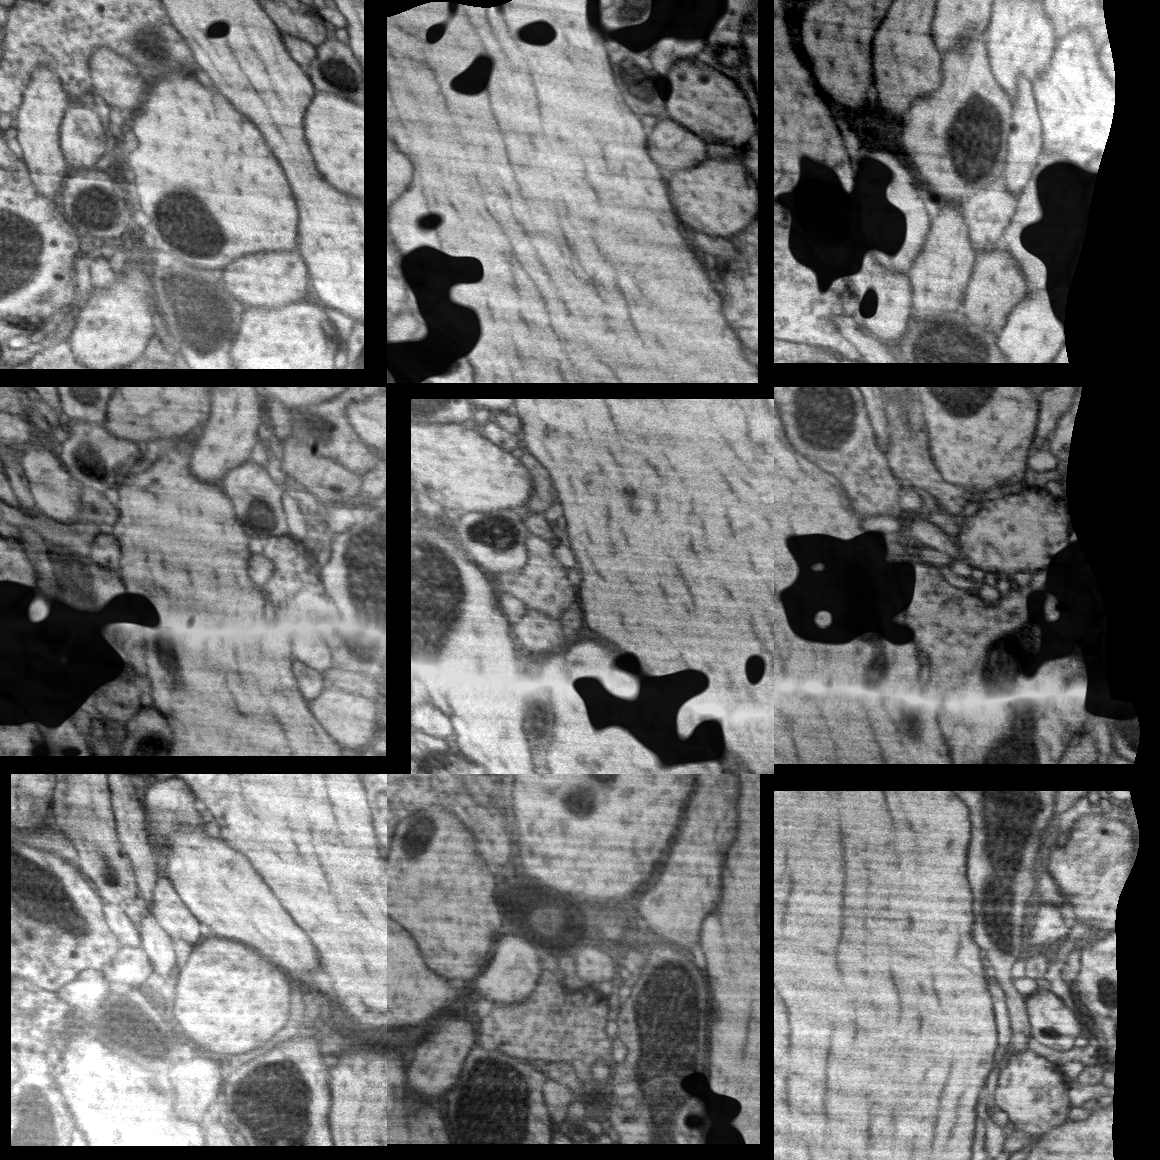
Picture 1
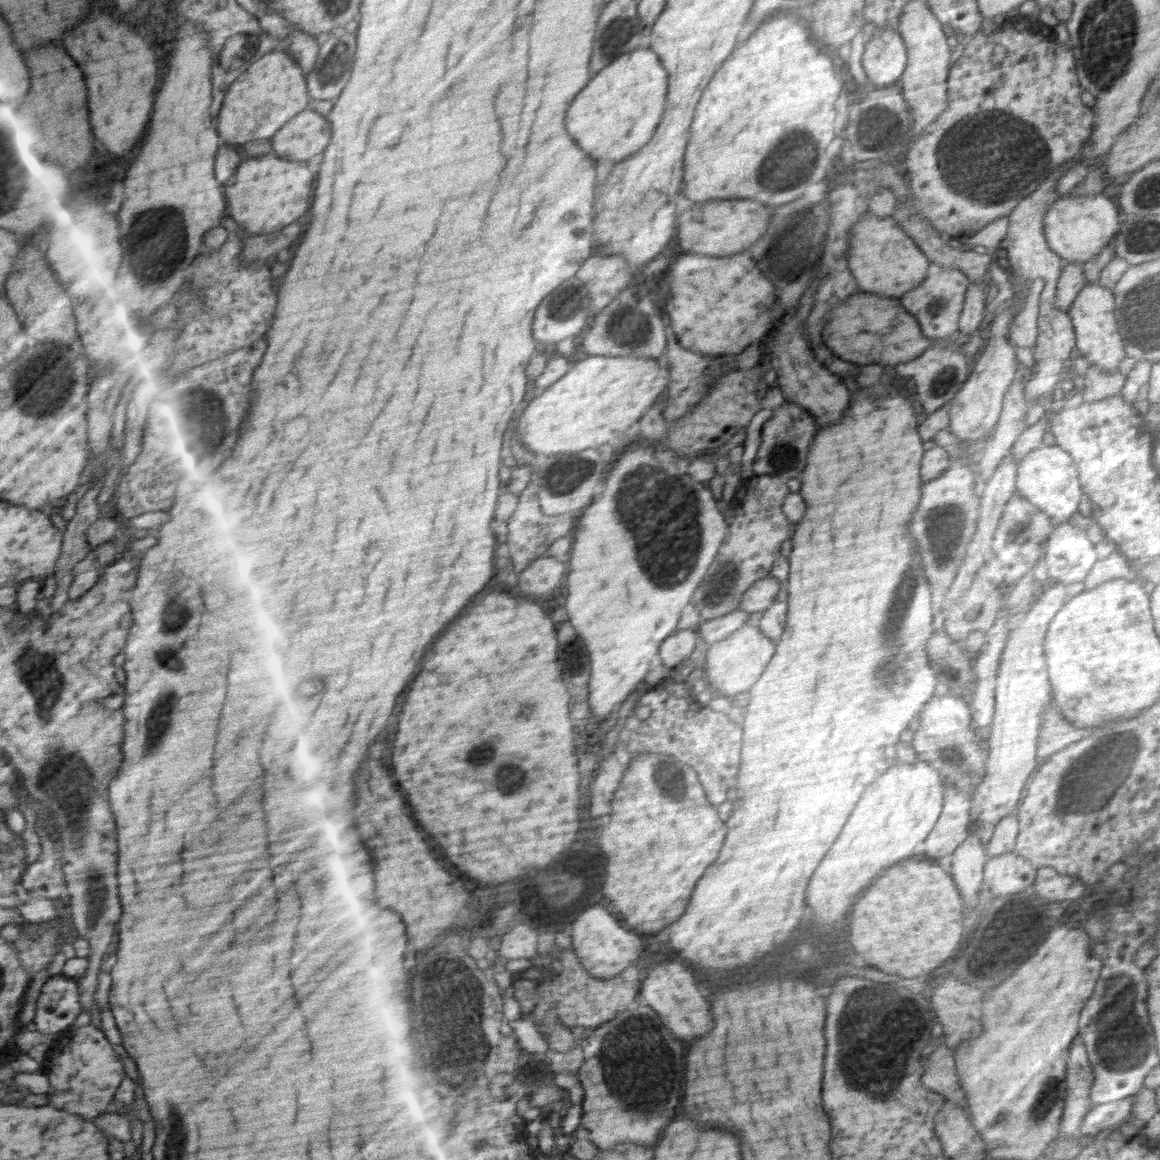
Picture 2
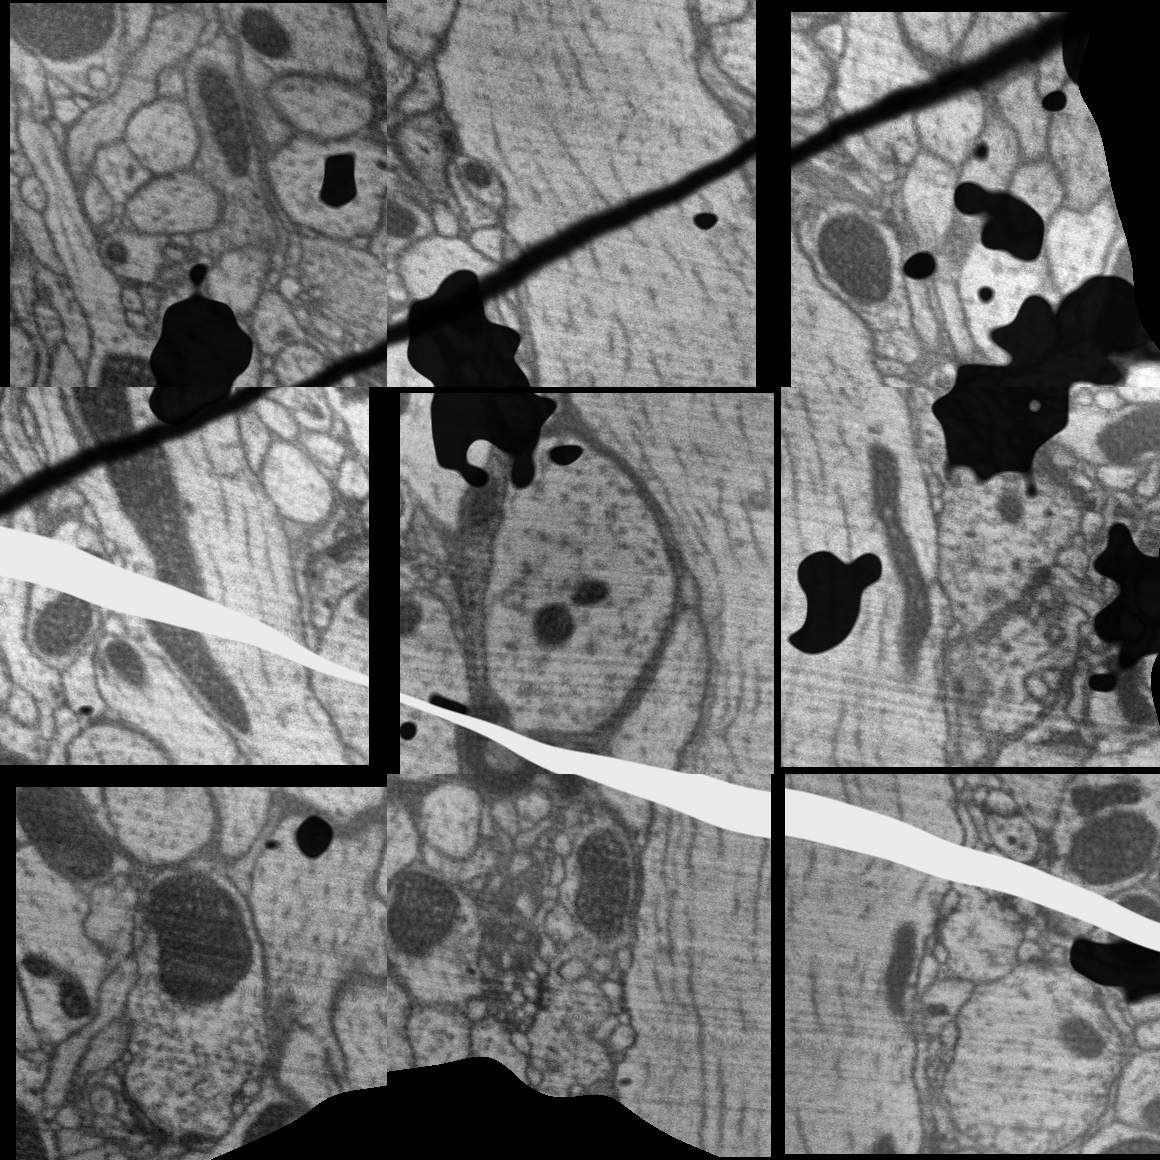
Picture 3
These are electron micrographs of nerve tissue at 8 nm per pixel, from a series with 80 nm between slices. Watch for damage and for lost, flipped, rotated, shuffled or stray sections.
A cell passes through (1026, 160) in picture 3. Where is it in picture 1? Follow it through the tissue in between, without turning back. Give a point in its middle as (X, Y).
(987, 215)

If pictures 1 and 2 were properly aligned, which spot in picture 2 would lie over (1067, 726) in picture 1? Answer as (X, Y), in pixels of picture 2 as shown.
(5, 742)

